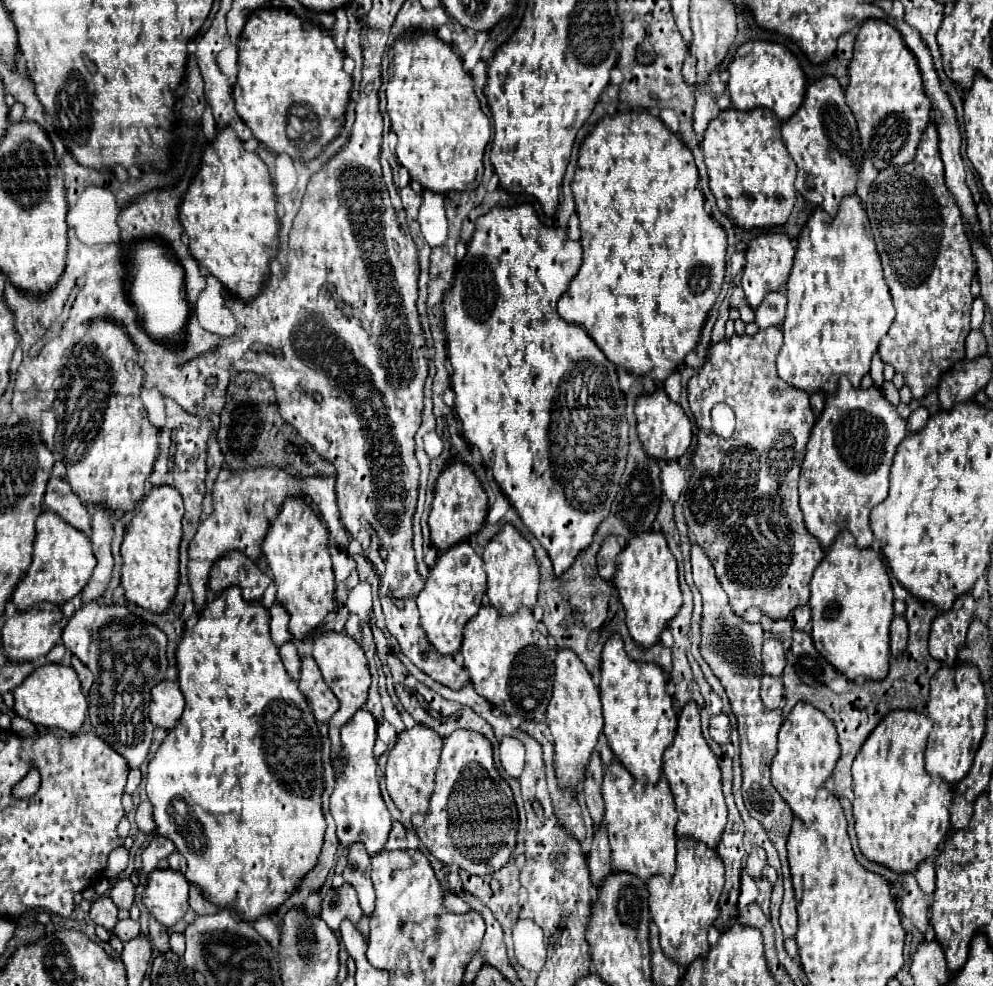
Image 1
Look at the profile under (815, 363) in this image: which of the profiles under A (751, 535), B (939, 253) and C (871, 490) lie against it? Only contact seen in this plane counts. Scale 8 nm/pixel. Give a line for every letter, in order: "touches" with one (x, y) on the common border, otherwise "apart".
A: touches (777, 368)
B: touches (883, 274)
C: touches (833, 392)

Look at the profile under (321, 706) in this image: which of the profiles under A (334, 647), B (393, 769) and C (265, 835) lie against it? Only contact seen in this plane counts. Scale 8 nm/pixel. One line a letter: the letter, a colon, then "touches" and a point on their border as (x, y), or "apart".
A: touches (327, 685)
B: apart
C: touches (307, 703)

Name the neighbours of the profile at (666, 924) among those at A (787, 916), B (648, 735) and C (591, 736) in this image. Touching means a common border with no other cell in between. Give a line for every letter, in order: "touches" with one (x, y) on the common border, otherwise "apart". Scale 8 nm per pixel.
A: apart
B: apart
C: apart

